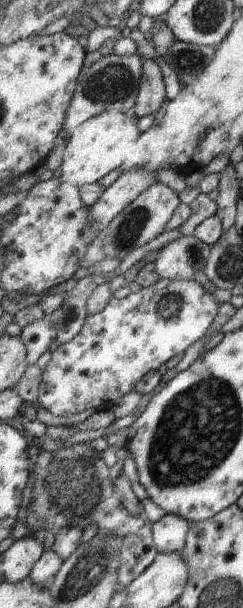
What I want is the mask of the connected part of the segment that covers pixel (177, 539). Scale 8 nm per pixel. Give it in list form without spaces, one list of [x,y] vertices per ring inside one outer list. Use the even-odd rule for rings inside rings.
[[[164,514],[152,522],[151,537],[157,553],[178,553],[183,547],[190,524],[174,514]]]

